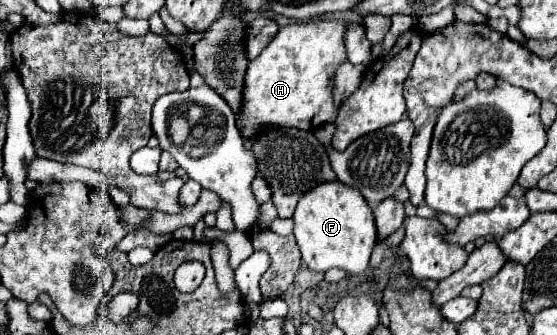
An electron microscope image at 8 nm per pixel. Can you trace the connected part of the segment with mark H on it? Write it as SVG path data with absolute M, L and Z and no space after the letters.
M334 20L288 24L278 30L278 34L272 38L272 42L262 50L262 54L256 60L248 62L244 74L240 118L236 122L244 140L254 140L256 136L260 136L264 130L272 126L316 130L336 120L336 106L332 102L332 80L338 64L346 60L344 32L346 32L346 24Z

